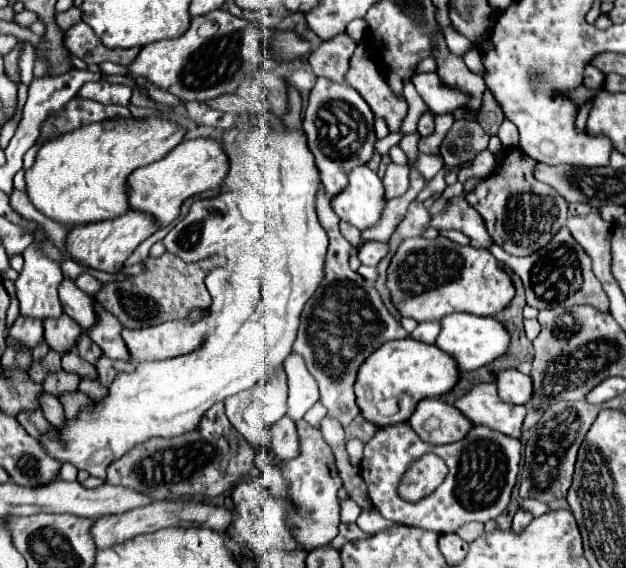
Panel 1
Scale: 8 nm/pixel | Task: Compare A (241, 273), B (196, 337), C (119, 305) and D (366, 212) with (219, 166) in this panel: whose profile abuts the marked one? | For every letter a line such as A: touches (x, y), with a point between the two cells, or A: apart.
A: touches (209, 189)
B: apart
C: apart
D: apart

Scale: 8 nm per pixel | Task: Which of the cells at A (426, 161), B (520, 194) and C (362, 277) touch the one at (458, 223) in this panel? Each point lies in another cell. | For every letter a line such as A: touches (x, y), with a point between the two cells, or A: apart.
A: apart
B: touches (482, 219)
C: apart

